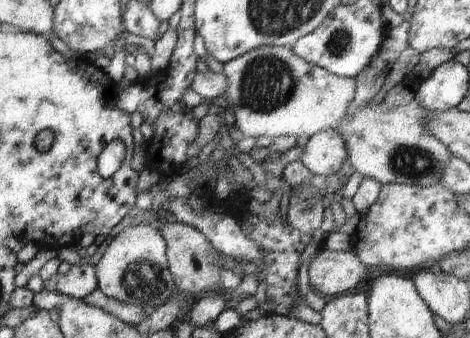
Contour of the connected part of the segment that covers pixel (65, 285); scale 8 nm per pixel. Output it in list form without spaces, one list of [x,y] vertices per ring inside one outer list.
[[[90,264],[72,265],[66,274],[57,272],[43,281],[44,289],[73,298],[83,298],[98,288],[95,268]]]

